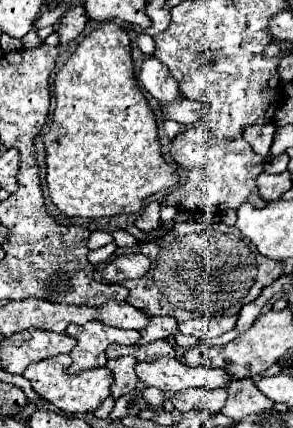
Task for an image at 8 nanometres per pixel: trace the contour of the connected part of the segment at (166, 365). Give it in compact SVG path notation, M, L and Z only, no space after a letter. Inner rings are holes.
M160 357L152 363L138 363L136 375L146 387L158 387L168 393L178 393L188 387L226 387L234 379L224 373L224 369L204 369L204 367L188 367L180 359Z

